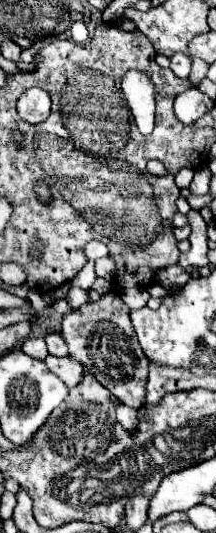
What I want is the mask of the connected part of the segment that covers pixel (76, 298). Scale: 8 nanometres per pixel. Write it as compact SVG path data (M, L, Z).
M71 288L65 298L67 298L67 302L69 302L71 308L83 306L83 304L89 300L89 298L87 298L87 290L83 290L83 288Z

